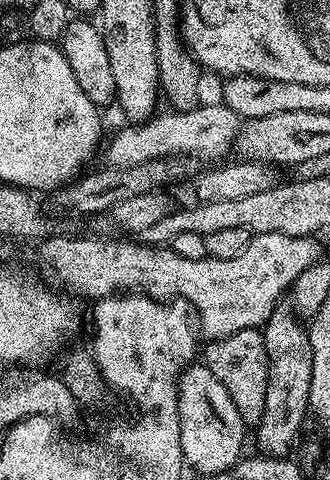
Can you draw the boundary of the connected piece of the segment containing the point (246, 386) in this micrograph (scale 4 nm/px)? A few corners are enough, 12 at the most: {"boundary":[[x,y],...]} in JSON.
{"boundary":[[262,332],[208,340],[201,357],[244,426],[265,415]]}

